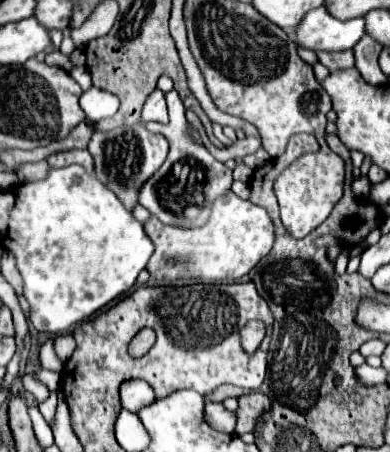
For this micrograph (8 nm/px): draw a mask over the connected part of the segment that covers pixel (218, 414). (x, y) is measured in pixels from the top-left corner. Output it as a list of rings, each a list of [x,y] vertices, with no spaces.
[[[207,402],[205,406],[205,420],[211,428],[219,432],[233,434],[235,432],[235,418],[237,414],[233,410],[227,410],[221,402]]]

